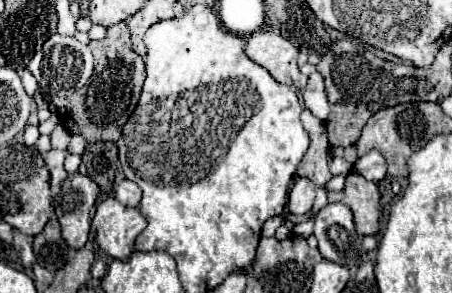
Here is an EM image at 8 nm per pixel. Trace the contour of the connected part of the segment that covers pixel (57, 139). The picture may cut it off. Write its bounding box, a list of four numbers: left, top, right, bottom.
[50,125,71,149]

